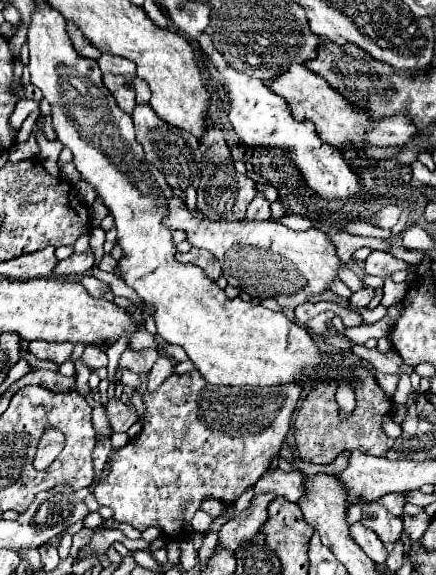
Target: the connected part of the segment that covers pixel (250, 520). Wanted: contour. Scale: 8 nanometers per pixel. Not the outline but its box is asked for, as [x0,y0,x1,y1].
[218,492,276,552]

